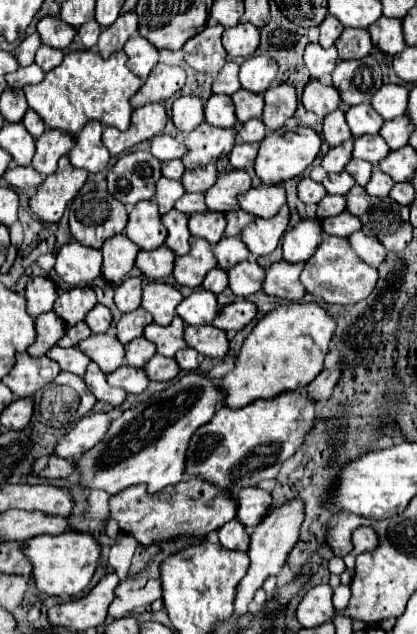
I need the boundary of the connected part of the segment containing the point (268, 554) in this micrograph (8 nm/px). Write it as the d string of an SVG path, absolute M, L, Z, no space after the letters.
M292 500L288 502L286 506L274 510L270 516L264 518L264 522L254 530L254 534L250 536L250 550L248 550L248 556L250 556L250 568L246 572L246 576L242 578L240 586L238 586L238 596L236 596L236 604L234 604L234 612L236 612L236 618L246 614L248 612L248 604L252 602L252 596L254 592L264 584L264 580L270 576L270 574L278 574L286 562L286 556L290 554L290 550L294 548L294 544L298 542L298 530L300 530L300 524L302 524L302 514L304 510L304 504L300 500Z

